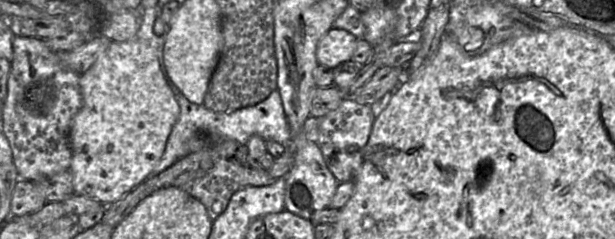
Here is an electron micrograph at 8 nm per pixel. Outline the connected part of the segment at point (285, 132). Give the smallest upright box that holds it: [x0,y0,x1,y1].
[147,90,292,179]

